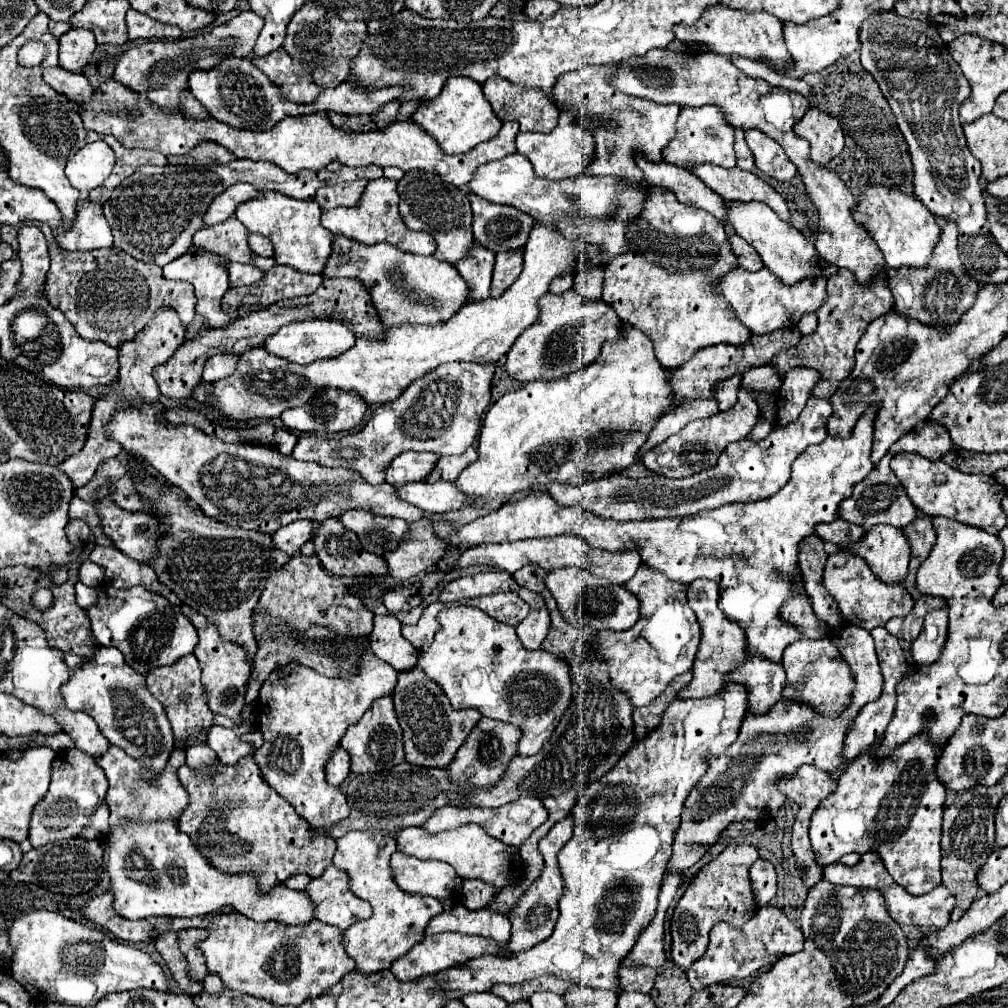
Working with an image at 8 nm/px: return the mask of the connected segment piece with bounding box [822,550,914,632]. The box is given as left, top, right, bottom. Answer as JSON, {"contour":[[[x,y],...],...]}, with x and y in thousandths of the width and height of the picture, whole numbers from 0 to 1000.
{"contour":[[[829,546],[827,550],[821,552],[817,571],[815,571],[815,581],[821,585],[821,589],[829,595],[833,611],[839,619],[853,621],[857,625],[867,625],[869,621],[879,621],[879,617],[885,611],[899,611],[903,609],[907,595],[899,587],[897,581],[879,581],[875,579],[853,552],[847,552],[839,546]]]}

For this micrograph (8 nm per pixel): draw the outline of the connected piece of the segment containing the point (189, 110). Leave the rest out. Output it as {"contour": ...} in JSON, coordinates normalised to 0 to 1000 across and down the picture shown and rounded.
{"contour":[[[188,89],[181,91],[181,111],[185,117],[206,117],[206,109],[188,93]]]}

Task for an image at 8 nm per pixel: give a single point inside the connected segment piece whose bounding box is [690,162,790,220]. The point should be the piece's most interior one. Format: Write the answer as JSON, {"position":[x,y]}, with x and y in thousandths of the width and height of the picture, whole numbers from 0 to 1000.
{"position":[725,182]}

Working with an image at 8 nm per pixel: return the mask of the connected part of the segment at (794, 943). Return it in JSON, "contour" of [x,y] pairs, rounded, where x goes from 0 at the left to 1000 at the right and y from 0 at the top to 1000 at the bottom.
{"contour":[[[760,897],[760,901],[754,901],[746,913],[742,913],[738,919],[724,919],[720,915],[710,917],[704,923],[704,937],[683,962],[681,970],[688,982],[698,982],[706,976],[724,976],[728,972],[750,968],[752,964],[764,960],[768,954],[774,952],[774,948],[788,946],[796,942],[798,929],[796,923],[786,917],[780,903]]]}

